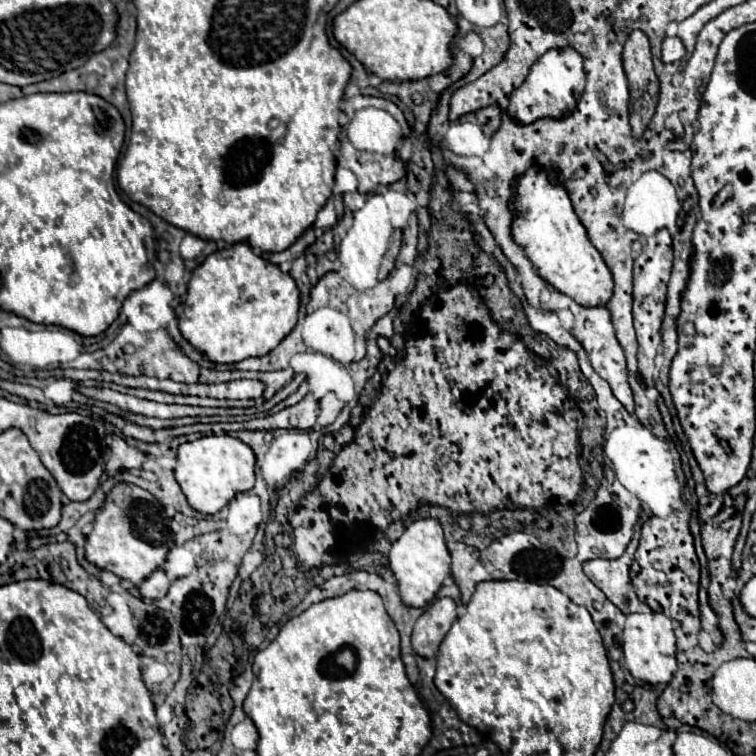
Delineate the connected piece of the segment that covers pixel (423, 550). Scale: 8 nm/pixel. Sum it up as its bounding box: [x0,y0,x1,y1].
[388,519,450,607]

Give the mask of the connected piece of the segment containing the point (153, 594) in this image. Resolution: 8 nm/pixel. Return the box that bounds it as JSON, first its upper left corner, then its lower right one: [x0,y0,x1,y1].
[138,569,170,599]

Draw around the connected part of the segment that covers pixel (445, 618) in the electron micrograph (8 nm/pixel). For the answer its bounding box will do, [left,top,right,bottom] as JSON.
[412,597,456,657]

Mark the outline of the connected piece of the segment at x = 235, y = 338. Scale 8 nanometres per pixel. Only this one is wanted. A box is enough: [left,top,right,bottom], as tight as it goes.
[178,243,300,363]

